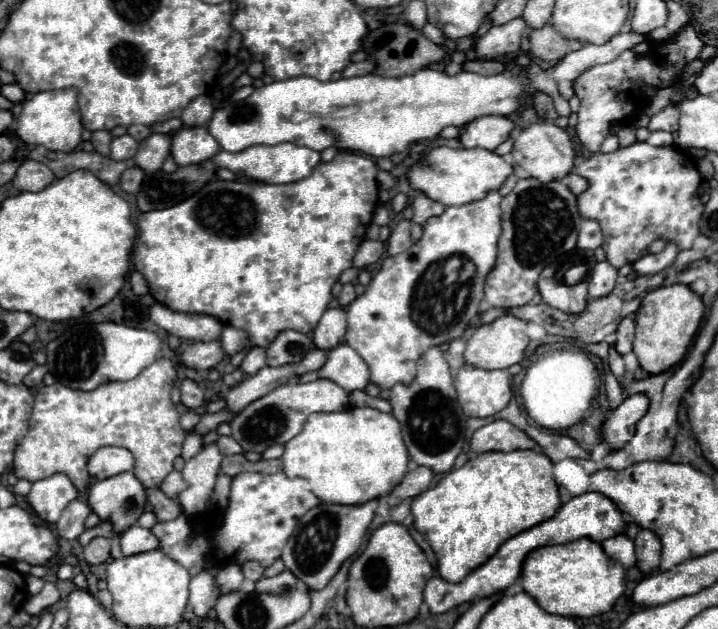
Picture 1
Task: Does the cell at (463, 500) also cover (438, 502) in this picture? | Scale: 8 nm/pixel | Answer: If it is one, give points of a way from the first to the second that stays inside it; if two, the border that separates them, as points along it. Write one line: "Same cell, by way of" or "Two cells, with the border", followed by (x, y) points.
Same cell, by way of (450, 502)

